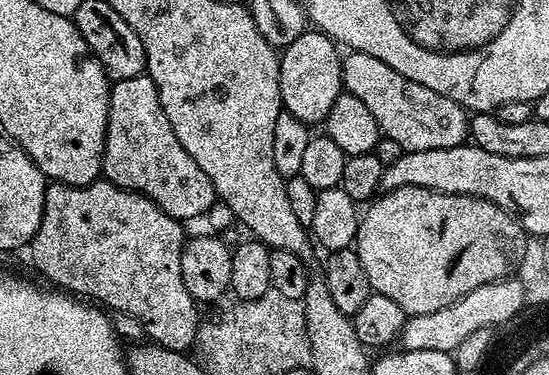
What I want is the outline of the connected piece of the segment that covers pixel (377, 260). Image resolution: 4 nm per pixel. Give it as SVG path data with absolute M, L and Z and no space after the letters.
M403 187L385 191L367 204L360 216L354 250L362 261L362 269L366 269L366 277L370 277L373 292L390 297L390 301L402 305L405 316L411 317L446 309L446 305L482 285L509 278L520 266L525 240L526 232L519 221L489 199Z

